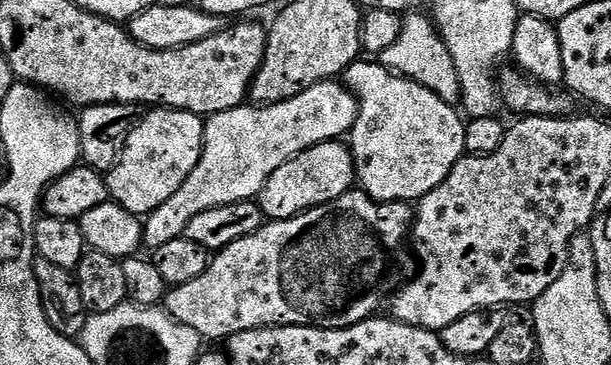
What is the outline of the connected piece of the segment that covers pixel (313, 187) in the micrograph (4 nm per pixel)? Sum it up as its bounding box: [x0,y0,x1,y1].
[256,139,355,221]

